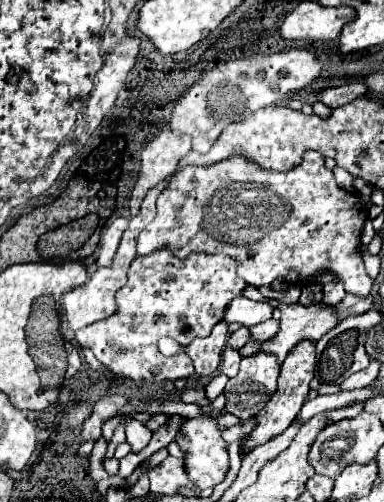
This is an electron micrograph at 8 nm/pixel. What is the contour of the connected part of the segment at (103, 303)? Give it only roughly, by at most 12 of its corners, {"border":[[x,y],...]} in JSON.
{"border":[[171,177],[147,193],[129,219],[111,267],[61,297],[73,331],[117,311],[137,237],[153,221]]}

